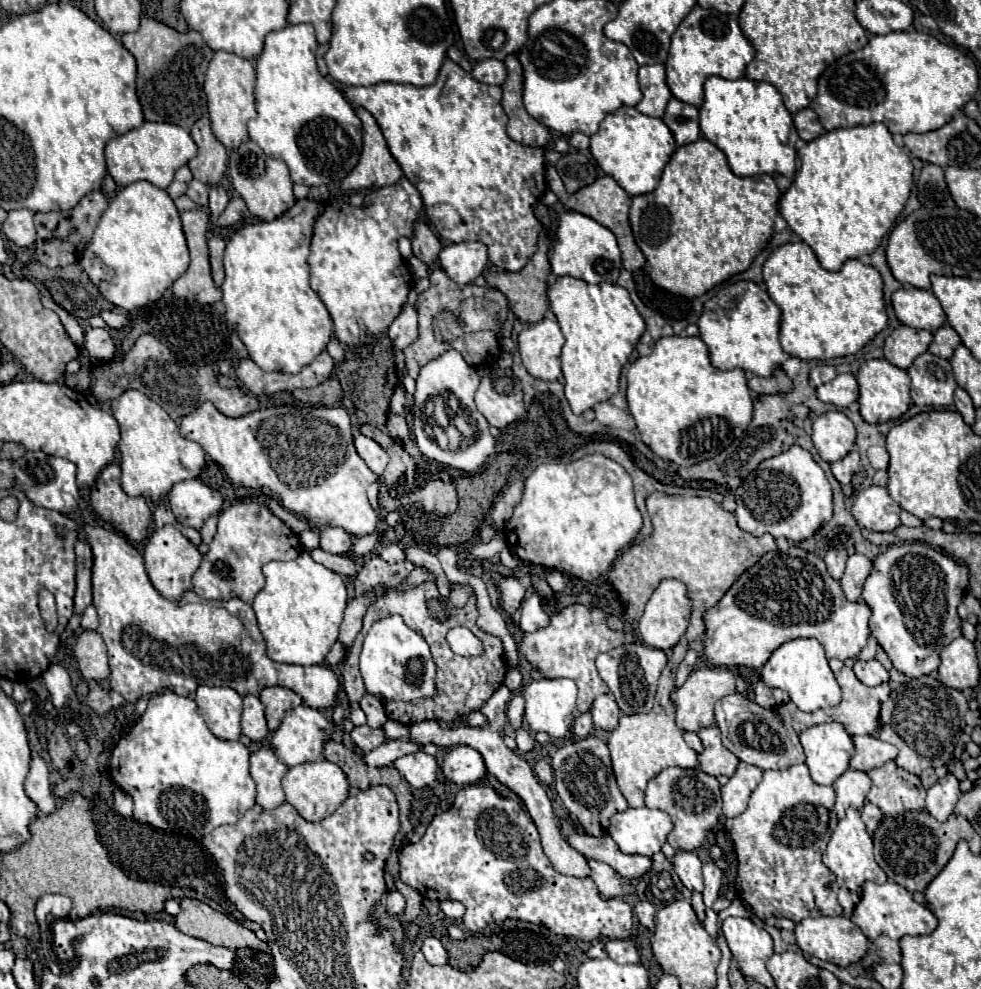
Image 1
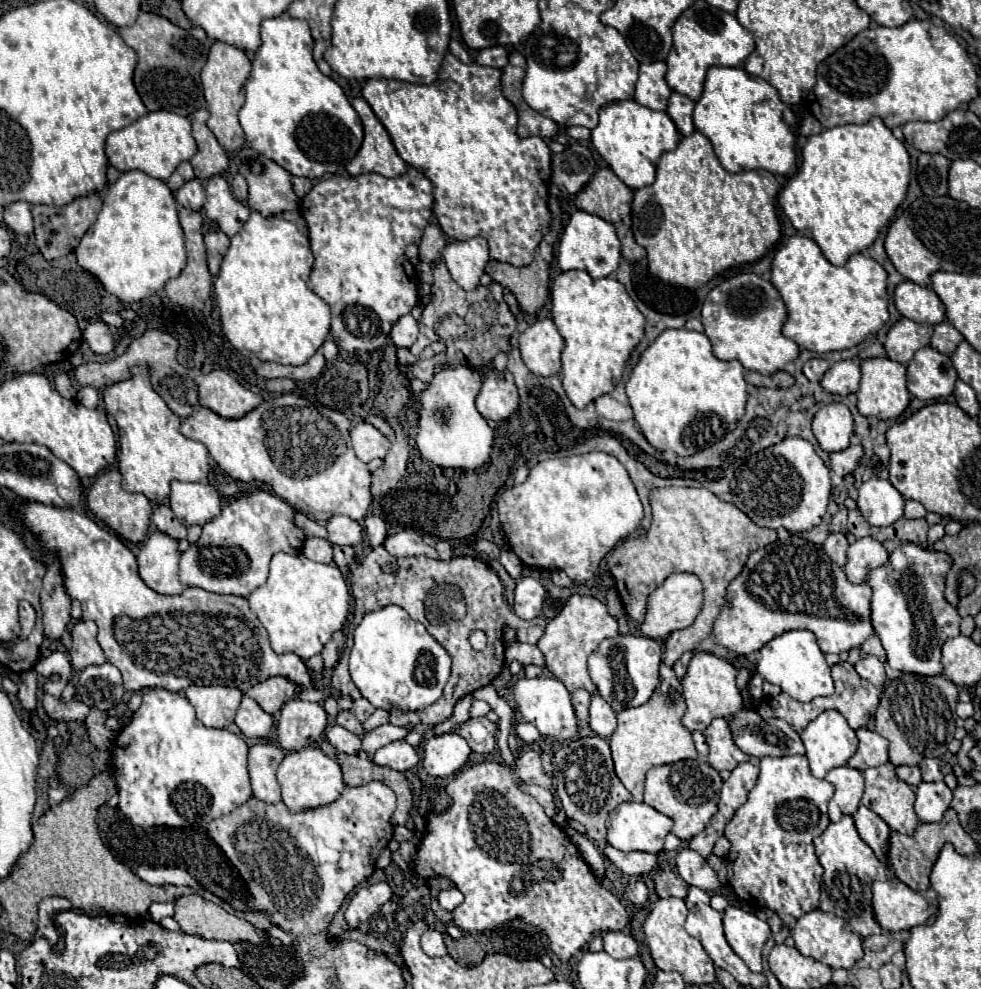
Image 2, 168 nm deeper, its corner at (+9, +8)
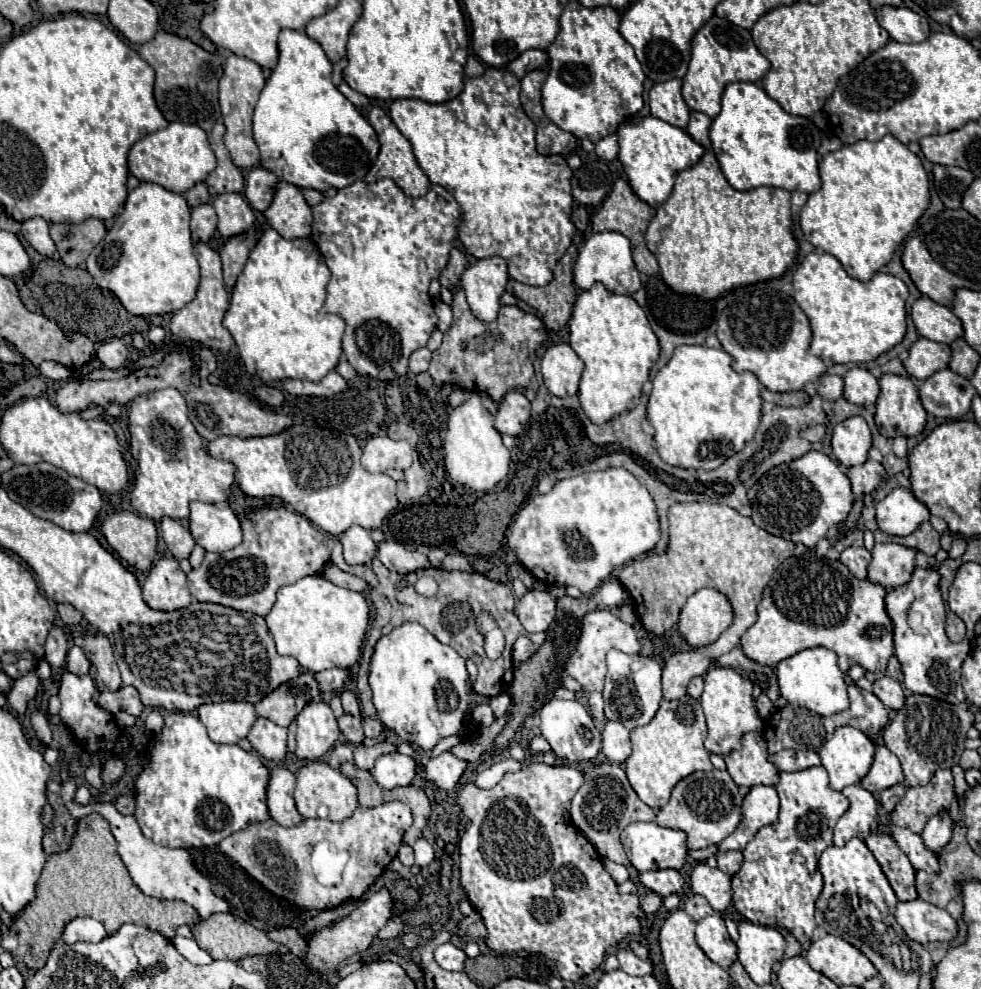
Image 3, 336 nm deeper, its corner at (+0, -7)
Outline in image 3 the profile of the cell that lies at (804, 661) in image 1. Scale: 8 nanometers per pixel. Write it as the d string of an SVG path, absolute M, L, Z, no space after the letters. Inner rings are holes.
M808 648L782 660L776 666L776 676L782 698L786 698L792 706L808 708L820 716L832 716L850 706L844 672L838 668L838 656L828 648Z

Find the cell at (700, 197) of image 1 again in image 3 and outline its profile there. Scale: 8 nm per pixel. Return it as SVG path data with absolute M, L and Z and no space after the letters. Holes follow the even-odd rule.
M706 152L698 164L682 170L676 178L672 196L658 206L656 216L648 224L646 244L660 264L664 282L682 294L694 294L704 300L716 300L728 290L780 278L798 254L798 244L790 232L792 210L790 192L784 188L760 186L748 192L734 190L724 178L714 152Z

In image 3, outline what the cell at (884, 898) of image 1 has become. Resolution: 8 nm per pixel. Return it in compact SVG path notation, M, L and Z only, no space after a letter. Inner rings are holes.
M922 898L898 902L896 920L906 936L920 944L950 942L958 936L956 920L944 908L928 904Z

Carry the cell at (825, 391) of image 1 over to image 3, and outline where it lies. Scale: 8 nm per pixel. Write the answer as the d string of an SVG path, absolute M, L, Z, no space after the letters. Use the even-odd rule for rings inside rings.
M852 368L844 378L844 398L852 404L872 406L880 394L878 378L870 374L866 368Z

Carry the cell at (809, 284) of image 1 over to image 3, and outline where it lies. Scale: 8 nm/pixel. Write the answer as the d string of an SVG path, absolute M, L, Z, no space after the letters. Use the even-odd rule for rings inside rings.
M812 252L794 272L792 286L796 290L794 300L810 318L810 352L830 360L830 364L870 362L906 336L908 286L888 272L876 272L870 282L860 282L846 274L836 256Z

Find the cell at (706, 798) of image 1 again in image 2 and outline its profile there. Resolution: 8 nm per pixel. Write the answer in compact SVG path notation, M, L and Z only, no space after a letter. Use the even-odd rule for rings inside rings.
M701 759L657 765L651 767L647 773L643 801L653 809L657 809L659 813L671 817L673 819L671 833L677 835L681 841L689 841L709 825L713 813L717 811L717 797L721 791L721 783L723 781L719 773Z

